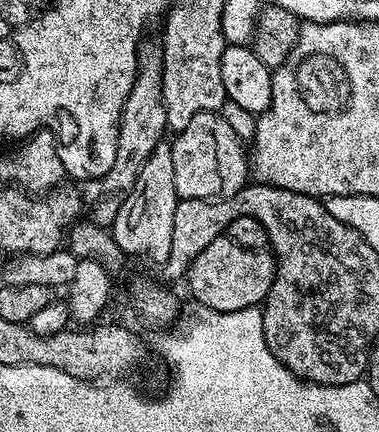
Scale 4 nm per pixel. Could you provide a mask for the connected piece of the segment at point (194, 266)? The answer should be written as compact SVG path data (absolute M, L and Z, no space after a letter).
M218 234L210 239L204 250L200 250L200 254L196 254L196 258L190 263L190 269L186 271L184 284L190 287L191 294L198 299L195 301L203 308L211 308L217 312L256 308L265 301L268 290L272 290L274 265L274 257L269 251L244 250L244 246L236 246L236 242L229 240L225 234Z

